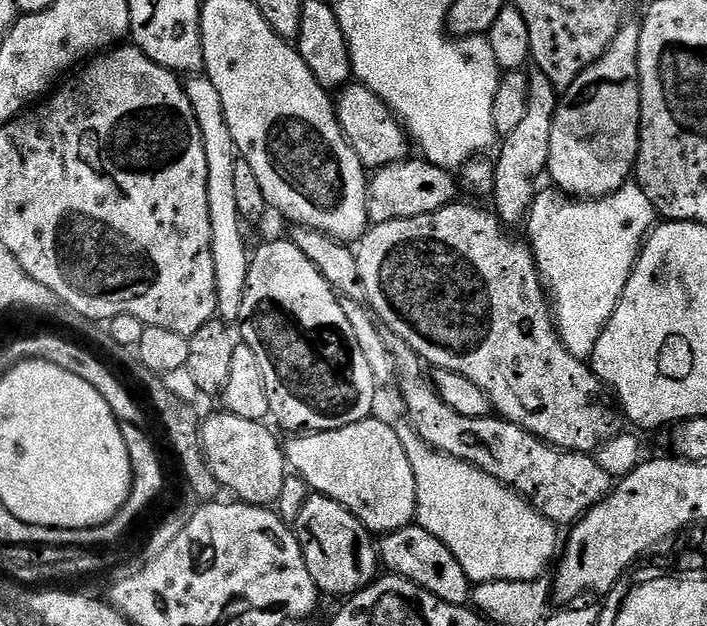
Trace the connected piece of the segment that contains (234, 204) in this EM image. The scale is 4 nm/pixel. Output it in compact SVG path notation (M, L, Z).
M196 74L187 81L186 91L190 106L198 118L198 130L202 130L202 146L206 146L206 198L210 201L210 242L214 254L214 278L216 279L216 311L219 319L239 321L242 298L246 294L246 278L250 248L244 245L244 228L238 214L238 201L234 190L234 166L238 159L236 143L226 126L226 114L222 110L222 98L207 75Z

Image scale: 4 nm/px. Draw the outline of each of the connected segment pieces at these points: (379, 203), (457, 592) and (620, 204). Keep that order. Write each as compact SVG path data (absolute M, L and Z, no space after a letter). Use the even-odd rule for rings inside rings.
M409 158L387 164L371 173L368 182L368 219L372 224L418 218L453 203L458 182L449 169L435 167L423 158Z
M413 522L402 530L387 533L379 541L378 551L381 565L391 575L422 586L430 594L442 598L442 602L467 605L471 601L474 585L466 578L466 570L462 570L458 558L450 554L450 546L446 546L446 542L420 527L419 523Z
M635 182L623 184L616 192L599 198L569 198L559 190L551 191L537 191L526 221L526 240L536 259L540 279L544 282L560 341L566 346L566 350L570 350L570 354L587 361L594 346L598 346L598 338L607 326L608 319L618 306L632 267L640 256L641 247L657 223L658 213L650 198L646 198L640 185Z

